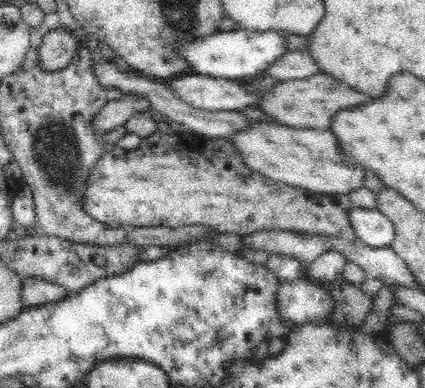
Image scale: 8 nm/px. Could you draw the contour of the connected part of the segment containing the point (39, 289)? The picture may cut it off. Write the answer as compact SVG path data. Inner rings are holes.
M37 277L23 278L22 298L27 307L63 300L69 293L59 284Z

